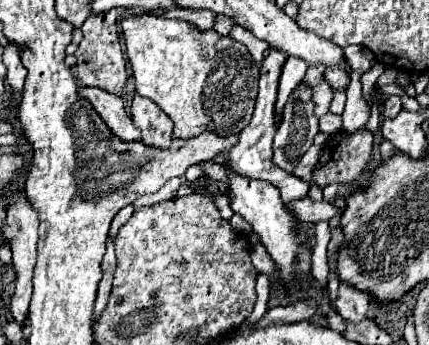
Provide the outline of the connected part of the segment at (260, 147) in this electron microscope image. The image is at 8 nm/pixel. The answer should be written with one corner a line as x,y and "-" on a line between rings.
273,51
265,57
263,67
261,67
261,77
259,77
259,95
257,95
257,105
255,105
255,113
251,123
239,133
239,143
237,147
233,147
233,151
219,155
217,159
213,159
215,163
229,163
231,169
239,175
251,177
251,179
265,179
273,185
277,185
277,189
281,191
281,199
283,203
293,203
297,199
303,199
309,191
309,183
283,171
281,167
277,167
273,163
273,137
277,133
277,125
275,125
275,99
277,99
277,83
279,83
279,73
281,73
281,65
285,63
285,55
281,55
279,51

